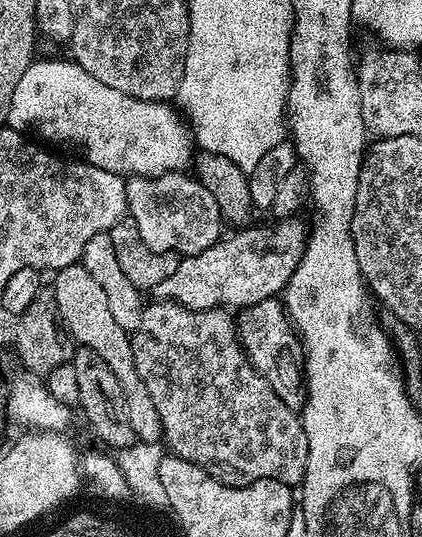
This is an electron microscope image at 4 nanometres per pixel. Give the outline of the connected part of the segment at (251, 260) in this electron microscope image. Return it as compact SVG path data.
M278 219L277 225L266 232L261 228L242 227L234 231L237 232L234 236L226 235L202 253L182 258L171 278L159 282L156 295L191 310L240 310L255 302L280 297L305 253L307 224L297 219Z

